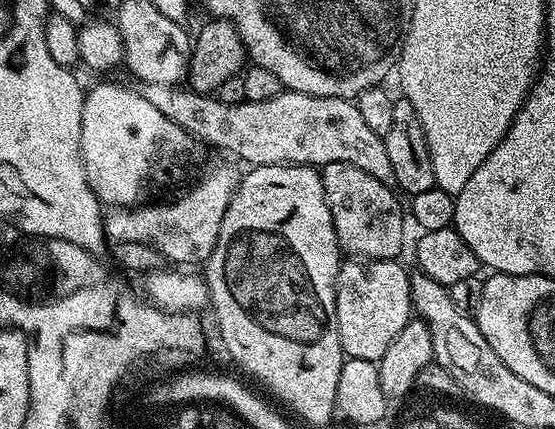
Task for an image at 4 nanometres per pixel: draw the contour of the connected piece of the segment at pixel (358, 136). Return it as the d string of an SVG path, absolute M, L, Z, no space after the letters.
M133 75L123 80L122 86L135 96L150 101L163 116L174 120L198 141L225 150L249 166L310 165L320 168L327 163L347 163L383 184L395 184L384 138L364 123L356 103L350 99L315 97L283 90L271 100L227 105L212 95L178 85L151 84Z

